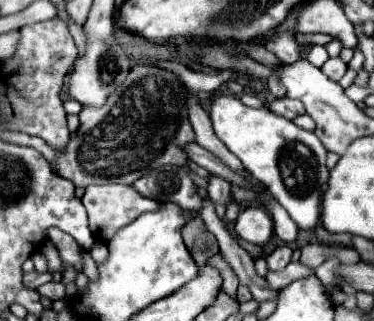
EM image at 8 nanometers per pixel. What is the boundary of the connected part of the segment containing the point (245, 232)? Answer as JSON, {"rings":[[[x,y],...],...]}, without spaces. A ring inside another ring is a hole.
{"rings":[[[251,205],[239,213],[235,233],[253,245],[265,245],[273,233],[273,219],[263,207]]]}

